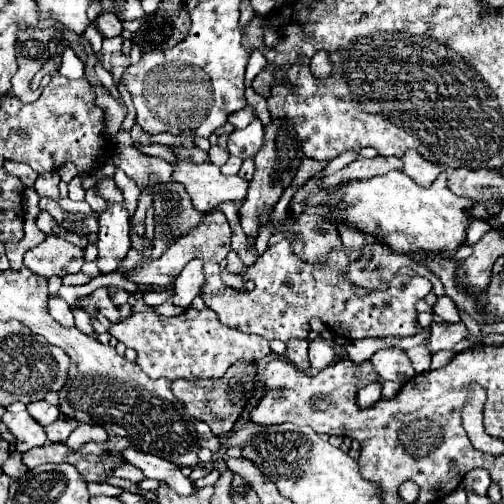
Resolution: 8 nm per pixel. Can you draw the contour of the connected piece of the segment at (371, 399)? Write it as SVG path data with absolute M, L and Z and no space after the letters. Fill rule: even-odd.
M372 382L358 391L357 403L360 407L368 408L380 400L382 385L378 382Z

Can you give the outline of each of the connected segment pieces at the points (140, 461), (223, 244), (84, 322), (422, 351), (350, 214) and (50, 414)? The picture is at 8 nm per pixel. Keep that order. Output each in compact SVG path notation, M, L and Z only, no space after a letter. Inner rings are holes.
M126 449L122 455L130 465L142 469L148 479L162 481L180 495L192 495L194 493L192 481L182 475L178 465L172 465L170 461L164 461L164 459L150 455L150 453L140 453L138 449Z
M214 209L214 211L208 211L202 217L202 221L188 235L182 235L180 239L176 239L172 243L172 247L168 247L160 259L156 259L156 261L144 259L142 267L134 267L132 273L128 275L128 279L134 283L144 283L144 285L170 285L180 275L180 271L184 269L184 265L188 261L198 257L202 261L222 263L228 253L230 253L230 225L228 225L224 213Z
M76 299L76 301L74 301L72 311L74 311L76 327L78 327L82 333L86 333L86 335L94 335L94 331L92 331L92 327L90 327L90 317L84 313L84 307L80 305L80 299Z
M424 345L408 349L408 357L410 357L410 361L418 373L426 373L430 369L430 353Z
M390 171L388 175L348 181L340 191L346 207L332 207L326 219L340 217L346 225L354 225L362 233L384 239L394 251L456 251L466 241L468 205L472 199L458 197L448 189L446 177L440 175L430 187L416 185L406 173Z
M40 399L40 401L34 401L34 403L28 403L26 405L28 413L40 423L40 425L50 425L54 423L58 417L60 417L60 411L56 405L50 405L48 401Z

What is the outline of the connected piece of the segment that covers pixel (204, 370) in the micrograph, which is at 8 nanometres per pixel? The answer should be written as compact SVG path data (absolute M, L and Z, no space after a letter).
M204 307L202 311L186 309L176 317L162 317L158 313L132 313L132 317L128 317L126 321L112 323L108 333L122 341L126 347L138 351L136 363L152 379L164 377L168 381L174 381L178 377L222 377L226 369L238 359L258 361L270 355L270 345L264 337L222 325L218 315L208 307Z

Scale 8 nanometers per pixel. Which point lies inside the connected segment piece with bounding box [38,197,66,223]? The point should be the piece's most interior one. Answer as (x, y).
(46, 204)

